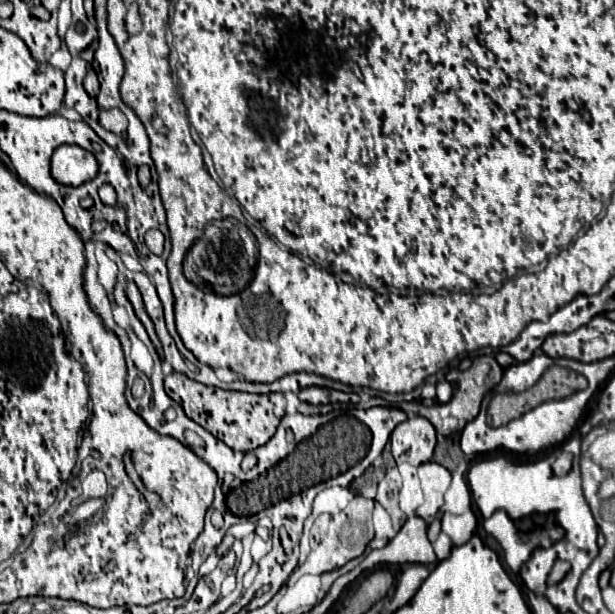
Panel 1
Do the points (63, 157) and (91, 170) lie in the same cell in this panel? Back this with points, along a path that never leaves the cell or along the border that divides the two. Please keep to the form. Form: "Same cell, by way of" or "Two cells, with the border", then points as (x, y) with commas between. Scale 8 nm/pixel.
Same cell, by way of (77, 167)

